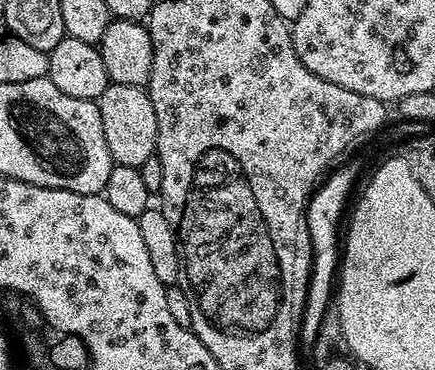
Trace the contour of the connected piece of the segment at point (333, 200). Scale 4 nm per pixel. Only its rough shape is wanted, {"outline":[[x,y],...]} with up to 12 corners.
{"outline":[[339,165],[306,210],[312,269],[300,342],[316,344],[340,270],[338,221],[358,178]]}

